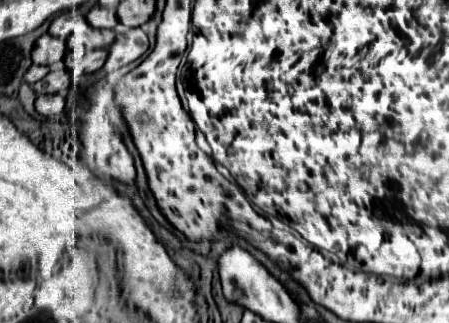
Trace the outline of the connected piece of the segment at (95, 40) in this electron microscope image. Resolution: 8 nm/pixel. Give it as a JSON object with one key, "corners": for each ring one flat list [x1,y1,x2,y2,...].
{"corners":[[95,29,89,39,89,47,109,47,115,41,117,33,113,29]]}

